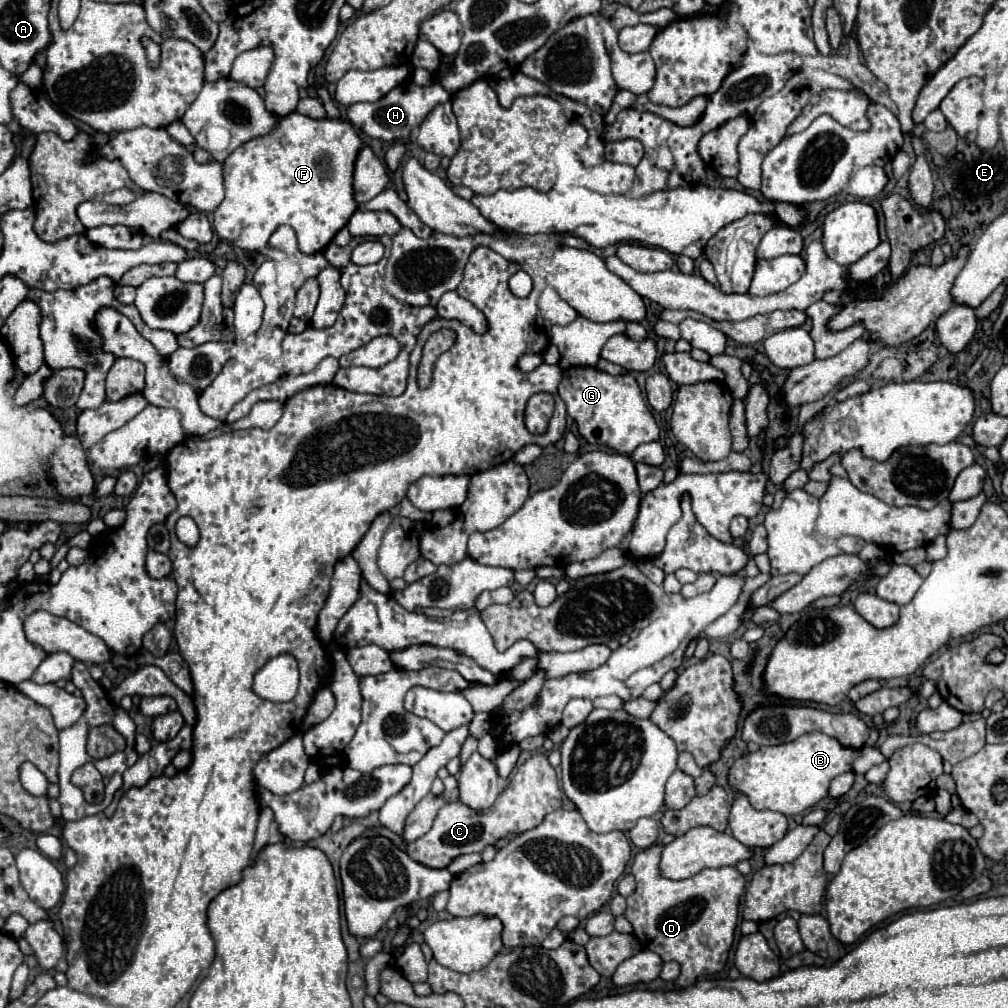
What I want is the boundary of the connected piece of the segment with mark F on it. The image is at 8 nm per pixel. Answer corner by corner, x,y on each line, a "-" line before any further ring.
296,111
280,117
270,133
240,145
224,161
226,197
214,211
216,234
221,240
234,243
234,246
244,251
262,253
264,257
280,257
276,249
268,247
268,239
280,225
290,225
298,235
300,253
310,255
322,251
348,223
350,215
358,207
358,203
354,201
352,173
362,145
364,143
360,135
344,119
312,119

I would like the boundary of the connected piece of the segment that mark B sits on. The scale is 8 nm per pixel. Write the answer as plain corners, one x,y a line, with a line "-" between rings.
812,731
798,739
774,747
760,747
734,761
730,769
730,785
734,791
742,791
754,809
770,809
784,815
798,815
828,795
830,781
852,769
858,749
842,747
830,735

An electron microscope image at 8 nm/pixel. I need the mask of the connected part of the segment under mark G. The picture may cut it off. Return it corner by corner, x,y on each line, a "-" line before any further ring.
572,367
564,375
560,387
560,397
566,403
568,415
576,421
578,433
594,445
608,445
618,453
632,455
640,443
658,441
658,425
644,399
636,379
626,375
610,375
594,367

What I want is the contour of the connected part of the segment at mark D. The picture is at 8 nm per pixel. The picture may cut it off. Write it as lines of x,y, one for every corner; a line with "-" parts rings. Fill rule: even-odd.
652,845
644,851
638,851
632,863
632,875
636,877
636,891
628,897
626,919
634,925
634,933
646,945
646,949
658,953
662,961
678,961
682,967
680,977
676,979
676,987
690,987
698,977
714,975
724,969
728,951
734,941
734,929
738,921
738,905
744,895
746,879
736,867
718,867
718,869
702,869
694,877
672,881
662,877
660,873
660,853
664,845

